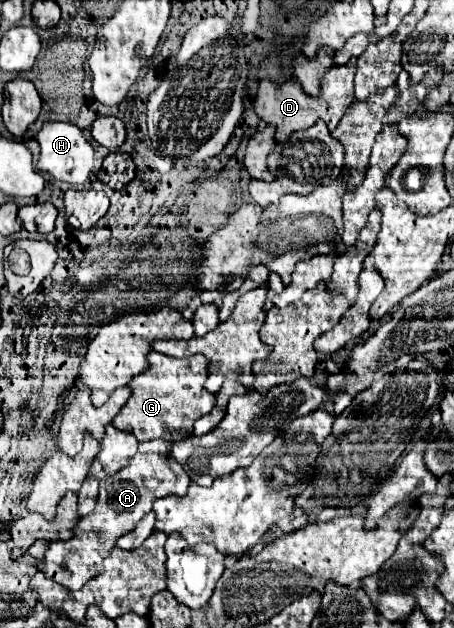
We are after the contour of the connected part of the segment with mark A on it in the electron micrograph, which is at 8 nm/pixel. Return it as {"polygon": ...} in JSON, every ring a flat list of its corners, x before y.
{"polygon":[[137,453,129,459,129,465,121,469,115,477,109,477,99,487,97,507,91,515,81,517,75,529,75,537,69,541,53,541,47,547,45,559,37,565,45,577,61,583,63,587,75,591,81,589,89,579,97,577,103,569,103,559,115,547,117,539,129,533,145,513,151,511,155,499,169,493,185,495,189,487,189,477,185,469,171,455,157,453]]}

